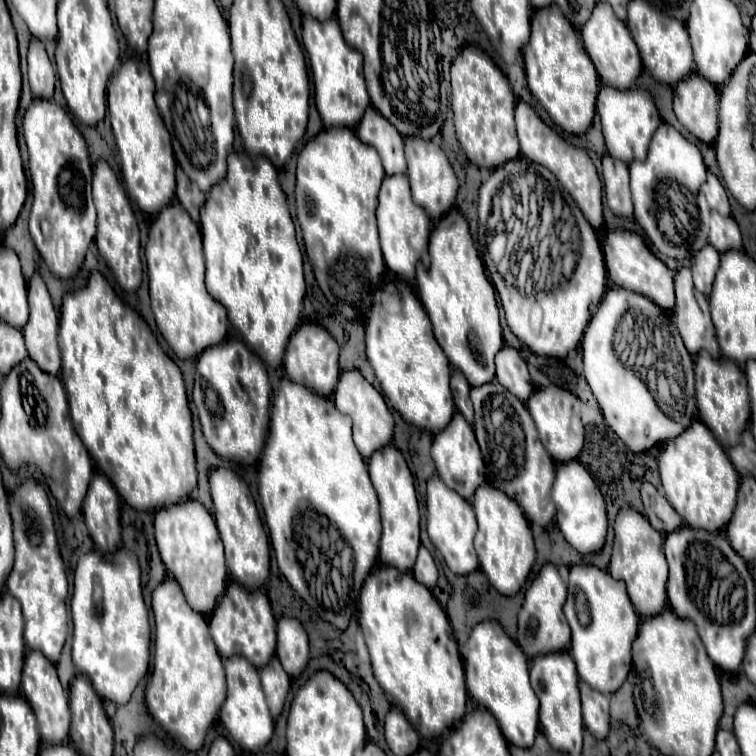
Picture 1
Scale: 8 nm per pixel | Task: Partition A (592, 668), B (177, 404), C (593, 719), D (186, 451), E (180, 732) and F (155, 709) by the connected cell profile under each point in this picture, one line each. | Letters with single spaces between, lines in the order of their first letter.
A
B D
C
E F

